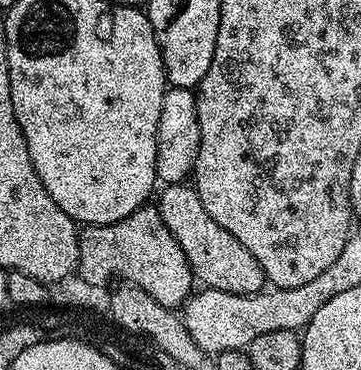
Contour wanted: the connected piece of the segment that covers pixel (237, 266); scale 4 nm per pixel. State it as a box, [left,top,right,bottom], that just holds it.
[156,183,264,295]

